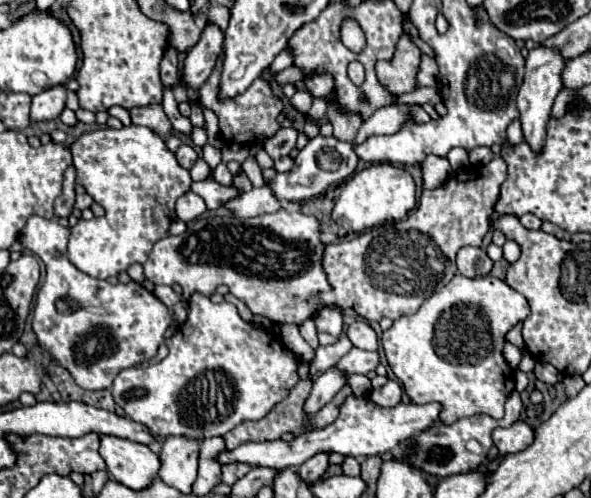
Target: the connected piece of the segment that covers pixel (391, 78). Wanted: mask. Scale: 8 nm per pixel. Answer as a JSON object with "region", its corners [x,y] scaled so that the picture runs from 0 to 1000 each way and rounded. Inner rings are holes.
{"region":[[[682,68],[679,80],[672,84],[665,116],[638,124],[635,145],[638,145],[641,165],[668,193],[699,185],[702,149],[709,133],[709,108],[712,100],[689,76],[689,68]]]}

